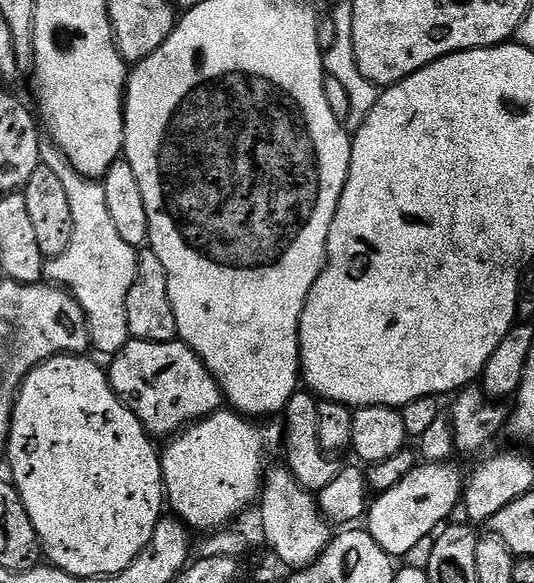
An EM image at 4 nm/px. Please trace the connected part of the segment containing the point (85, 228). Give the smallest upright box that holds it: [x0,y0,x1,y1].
[41,135,138,355]

